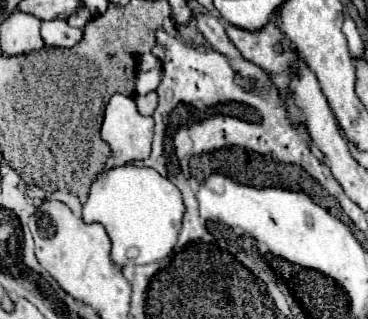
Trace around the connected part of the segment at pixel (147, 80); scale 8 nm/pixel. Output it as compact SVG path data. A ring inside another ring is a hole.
M160 70L136 74L136 94L148 94L148 92L156 90L158 84L160 84Z

